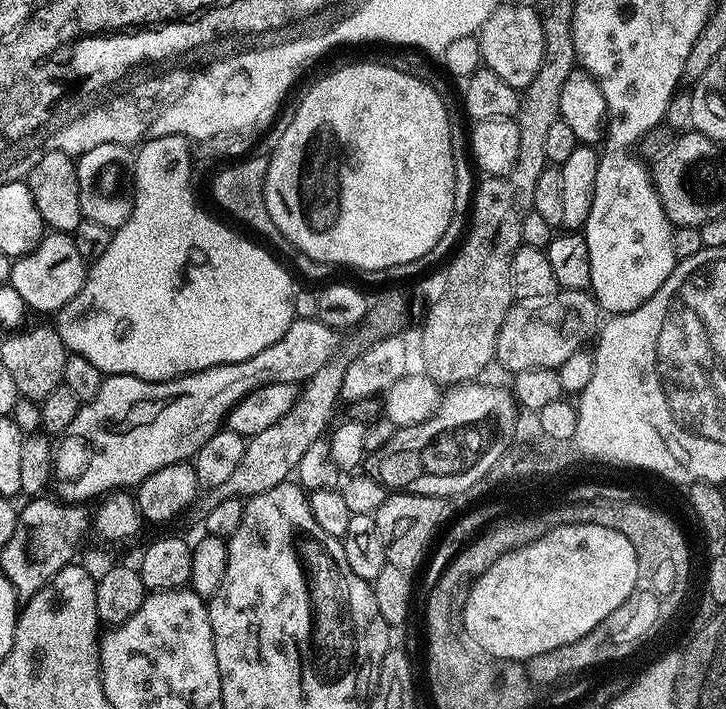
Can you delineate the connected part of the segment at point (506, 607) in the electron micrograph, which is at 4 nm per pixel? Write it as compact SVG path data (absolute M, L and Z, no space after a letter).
M557 524L549 527L548 532L542 534L534 542L500 556L488 570L472 583L472 589L468 592L468 601L464 603L463 631L468 633L468 638L473 645L488 644L487 655L489 657L513 662L527 662L538 654L546 654L546 650L554 650L558 646L572 644L578 638L593 631L594 626L598 626L598 622L602 622L610 614L614 614L614 610L618 610L618 606L622 606L622 602L626 602L626 598L632 593L636 578L636 555L633 552L633 547L630 546L630 540L622 534L618 534L618 530L610 530L606 526L598 526L597 524Z

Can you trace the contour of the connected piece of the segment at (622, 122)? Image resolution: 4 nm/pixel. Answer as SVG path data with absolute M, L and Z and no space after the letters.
M572 28L572 41L577 65L599 82L602 98L606 98L606 144L608 140L612 147L599 157L590 218L582 229L590 250L590 292L605 313L619 314L642 306L670 278L678 263L674 246L670 246L674 225L662 210L649 169L631 151L623 152L620 148L631 149L648 130L665 119L667 106L678 88L676 84L682 81L682 66L690 61L684 57L684 44L668 44L668 34L638 34L638 28Z

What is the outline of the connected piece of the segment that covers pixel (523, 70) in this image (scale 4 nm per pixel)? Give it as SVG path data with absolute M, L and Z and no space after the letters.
M509 2L498 5L491 16L485 20L478 33L480 57L483 65L494 70L507 85L523 90L533 81L538 66L541 65L544 39L541 22L534 14L531 5L522 6Z

